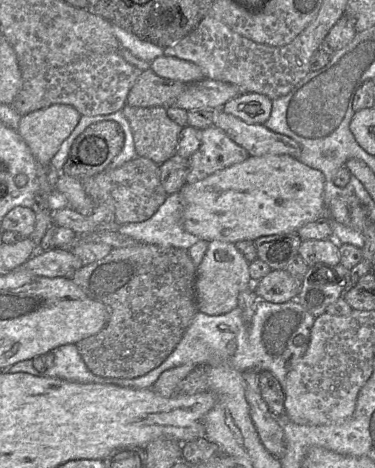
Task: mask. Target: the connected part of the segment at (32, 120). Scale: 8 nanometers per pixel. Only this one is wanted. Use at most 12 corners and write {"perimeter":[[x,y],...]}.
{"perimeter":[[54,104],[23,115],[17,132],[37,162],[43,201],[48,168],[80,113]]}

